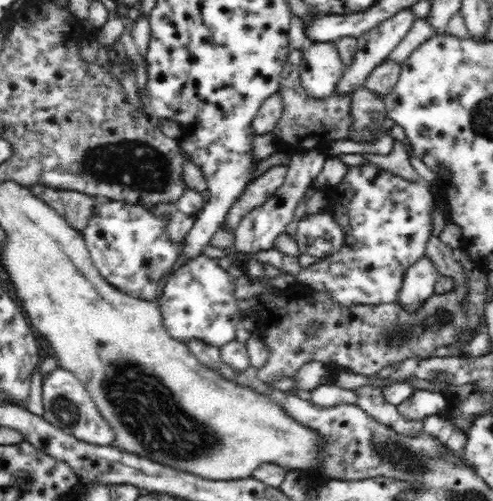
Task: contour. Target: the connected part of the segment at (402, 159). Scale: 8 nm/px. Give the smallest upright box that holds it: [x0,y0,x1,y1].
[362,140,420,183]

